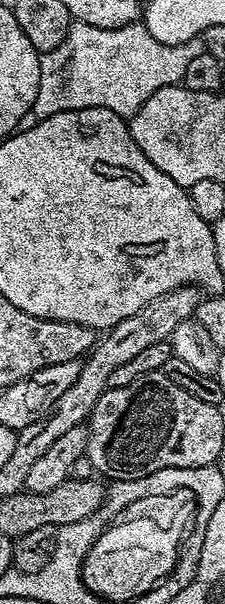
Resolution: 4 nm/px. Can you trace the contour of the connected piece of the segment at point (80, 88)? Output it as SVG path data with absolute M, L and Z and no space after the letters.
M141 22L117 30L101 30L97 26L72 23L69 34L65 34L65 42L61 42L57 50L42 53L41 86L37 90L34 115L42 118L61 114L65 110L108 108L113 110L113 114L130 118L146 100L157 94L157 90L161 90L167 84L180 83L189 61L197 58L197 54L202 52L202 39L196 38L189 42L181 42L177 46L169 46L157 42L157 38L153 38L153 34L149 34L149 30Z

